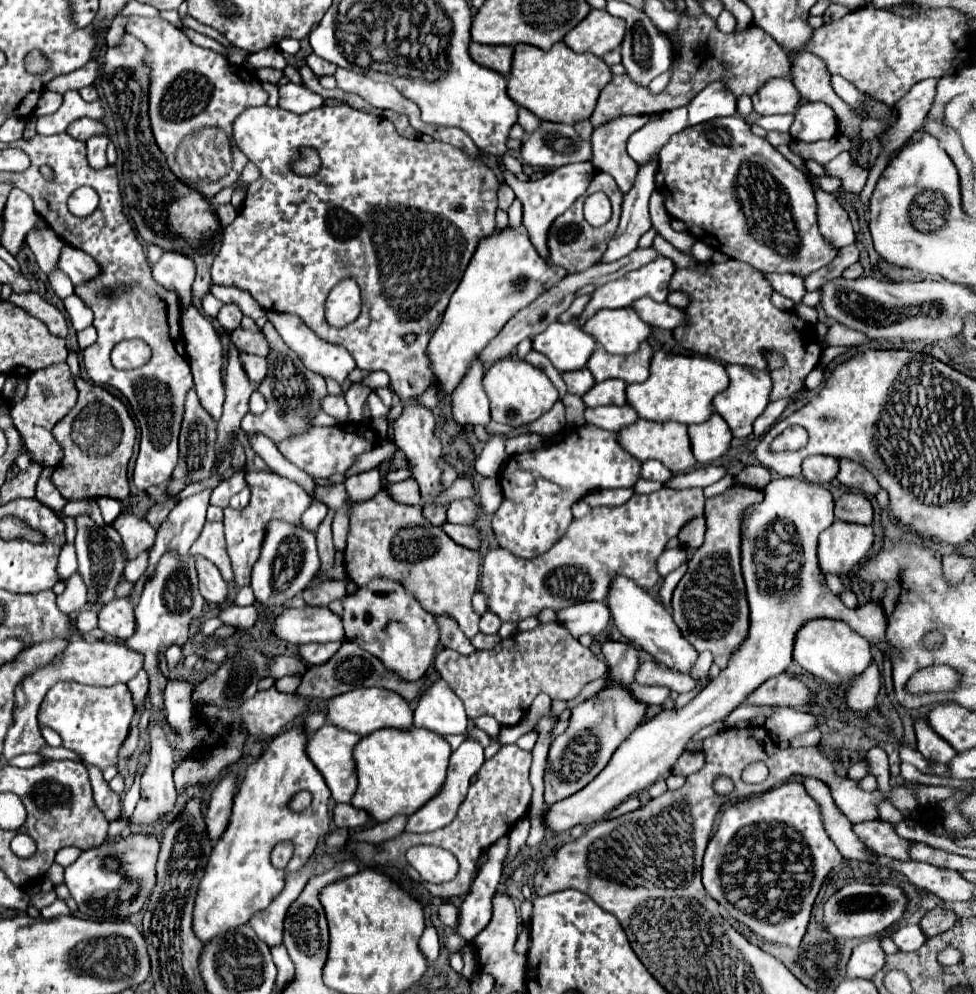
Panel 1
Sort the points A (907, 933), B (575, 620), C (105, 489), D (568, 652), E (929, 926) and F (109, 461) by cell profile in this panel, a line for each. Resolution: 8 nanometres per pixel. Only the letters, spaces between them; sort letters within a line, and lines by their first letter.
A
B
C F
D
E

